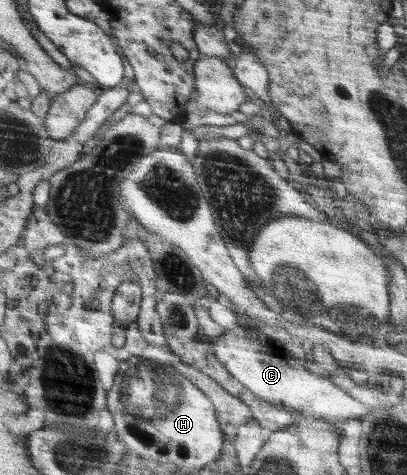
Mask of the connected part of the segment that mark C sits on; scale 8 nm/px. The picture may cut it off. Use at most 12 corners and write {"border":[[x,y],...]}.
{"border":[[238,325],[213,342],[234,378],[303,419],[371,408]]}

